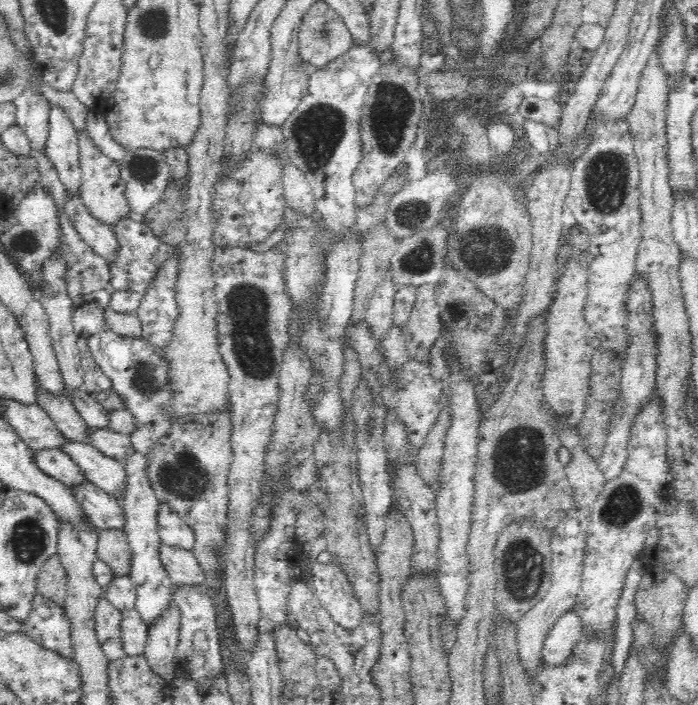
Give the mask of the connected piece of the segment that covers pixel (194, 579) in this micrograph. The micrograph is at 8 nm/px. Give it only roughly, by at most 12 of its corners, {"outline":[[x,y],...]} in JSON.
{"outline":[[160,543],[160,559],[174,586],[206,575],[191,550]]}

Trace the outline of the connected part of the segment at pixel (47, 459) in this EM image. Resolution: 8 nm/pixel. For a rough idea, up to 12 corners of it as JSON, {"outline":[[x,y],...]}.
{"outline":[[61,448],[33,449],[36,466],[68,486],[88,481]]}

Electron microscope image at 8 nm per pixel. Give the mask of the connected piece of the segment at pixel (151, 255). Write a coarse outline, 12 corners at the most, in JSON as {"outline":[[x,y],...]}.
{"outline":[[120,217],[109,264],[116,291],[142,293],[175,247],[137,217]]}

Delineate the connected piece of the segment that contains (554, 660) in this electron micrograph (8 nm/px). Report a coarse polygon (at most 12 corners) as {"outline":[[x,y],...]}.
{"outline":[[570,609],[544,639],[547,665],[563,665],[584,624]]}

